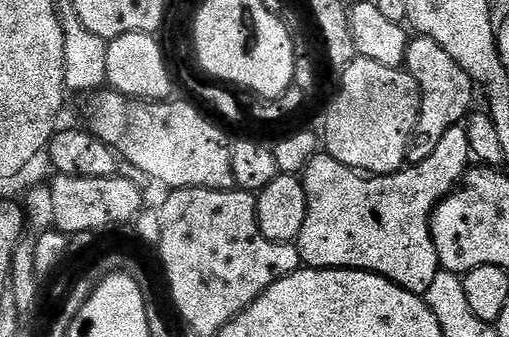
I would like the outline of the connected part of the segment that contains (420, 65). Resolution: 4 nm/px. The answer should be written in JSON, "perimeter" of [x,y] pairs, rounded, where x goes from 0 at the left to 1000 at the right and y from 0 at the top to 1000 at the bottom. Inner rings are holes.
{"perimeter":[[[815,104],[807,116],[794,202],[809,220],[809,231],[817,231],[829,282],[821,371],[806,412],[806,442],[798,451],[806,487],[823,487],[841,469],[841,457],[849,457],[849,445],[857,445],[857,433],[864,433],[864,409],[872,409],[880,386],[902,377],[925,341],[933,318],[935,252],[919,217],[896,196],[872,136],[864,136],[864,125],[849,125],[849,113],[839,107]]]}

